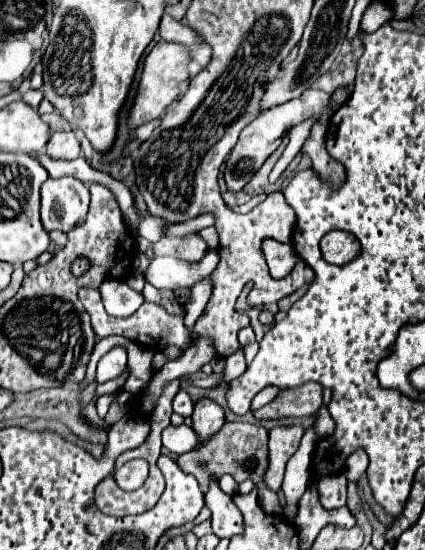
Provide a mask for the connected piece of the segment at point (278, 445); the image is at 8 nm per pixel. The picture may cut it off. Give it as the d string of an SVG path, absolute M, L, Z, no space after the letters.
M279 426L269 432L269 466L263 474L263 484L269 490L278 492L281 488L285 464L299 448L301 436L303 436L303 428L299 426L291 426L291 428Z

